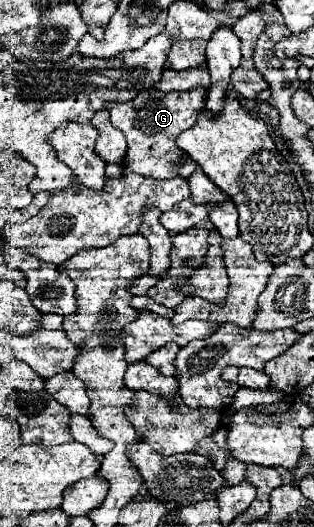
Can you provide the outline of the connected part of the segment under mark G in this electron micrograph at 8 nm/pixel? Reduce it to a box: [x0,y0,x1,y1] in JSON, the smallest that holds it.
[103,89,205,179]

